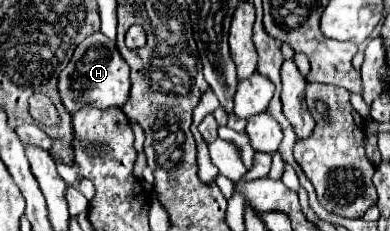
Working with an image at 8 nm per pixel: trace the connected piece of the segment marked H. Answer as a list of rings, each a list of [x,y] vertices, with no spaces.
[[[94,33],[86,37],[76,49],[58,79],[58,91],[62,103],[70,115],[74,111],[90,105],[96,109],[110,109],[110,107],[124,107],[126,99],[130,97],[130,77],[128,77],[128,63],[118,53],[116,45],[106,39],[102,33]]]

